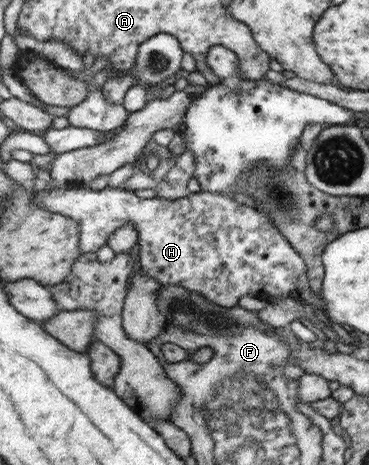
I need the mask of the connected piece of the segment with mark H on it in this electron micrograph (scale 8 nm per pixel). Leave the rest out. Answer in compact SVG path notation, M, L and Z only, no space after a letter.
M106 186L101 190L86 187L64 189L54 187L35 194L33 203L70 217L79 226L80 254L96 252L107 244L110 235L126 223L137 232L139 244L140 268L161 284L176 284L190 292L197 292L209 302L219 306L230 307L237 304L237 298L248 294L256 297L259 292L266 296L293 296L296 292L298 276L306 271L306 264L300 254L290 245L286 238L276 231L275 224L267 215L252 206L237 203L231 198L218 193L198 191L176 200L165 201L158 197L142 199L126 188Z

